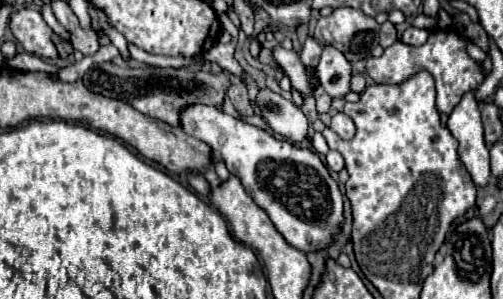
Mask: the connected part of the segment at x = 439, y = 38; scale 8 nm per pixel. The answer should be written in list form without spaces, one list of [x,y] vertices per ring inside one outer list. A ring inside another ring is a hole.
[[[433,30],[429,40],[423,46],[407,46],[401,40],[397,40],[393,46],[385,48],[385,52],[379,58],[367,58],[367,74],[371,76],[373,82],[379,84],[395,84],[401,82],[403,78],[409,78],[415,70],[429,70],[435,78],[435,88],[437,88],[437,110],[443,114],[451,114],[459,98],[467,92],[477,88],[485,74],[477,66],[473,58],[465,52],[465,40],[457,36],[455,30]]]

